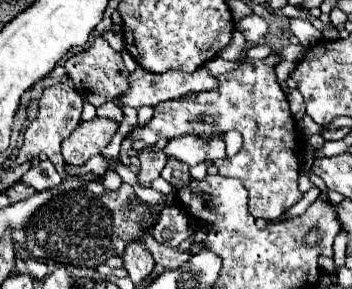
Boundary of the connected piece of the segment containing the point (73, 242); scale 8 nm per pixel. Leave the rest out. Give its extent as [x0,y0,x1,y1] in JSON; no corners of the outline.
[26,183,190,269]

